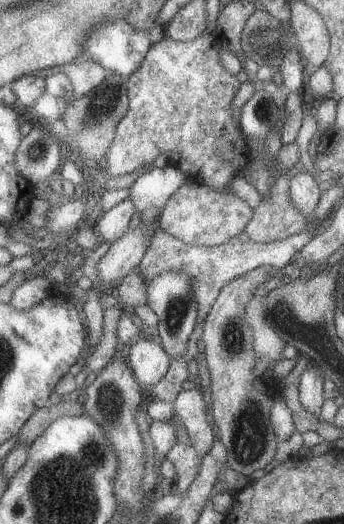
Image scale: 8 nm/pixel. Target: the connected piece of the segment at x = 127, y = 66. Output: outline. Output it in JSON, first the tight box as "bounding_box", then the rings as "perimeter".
{"bounding_box":[82,19,150,78],"perimeter":[[[120,19],[119,21],[106,21],[104,26],[98,26],[94,34],[90,34],[88,44],[83,50],[82,59],[90,58],[107,68],[110,73],[129,78],[144,62],[147,50],[150,48],[149,31],[137,29],[131,22]]]}

